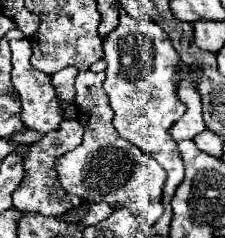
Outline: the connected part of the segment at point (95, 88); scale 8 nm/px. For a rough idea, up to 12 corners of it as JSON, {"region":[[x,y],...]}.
{"region":[[106,75],[76,77],[82,143],[60,185],[114,209],[162,195],[166,171],[112,127]]}

